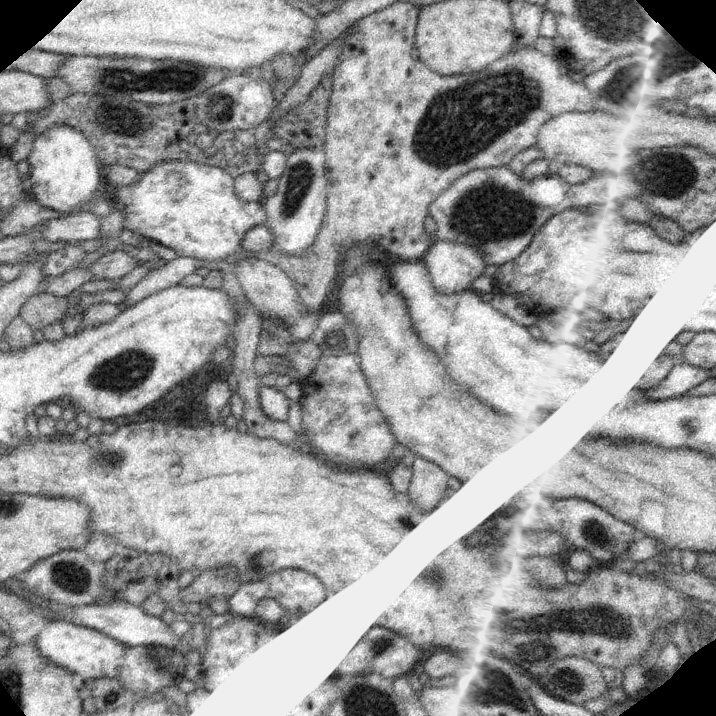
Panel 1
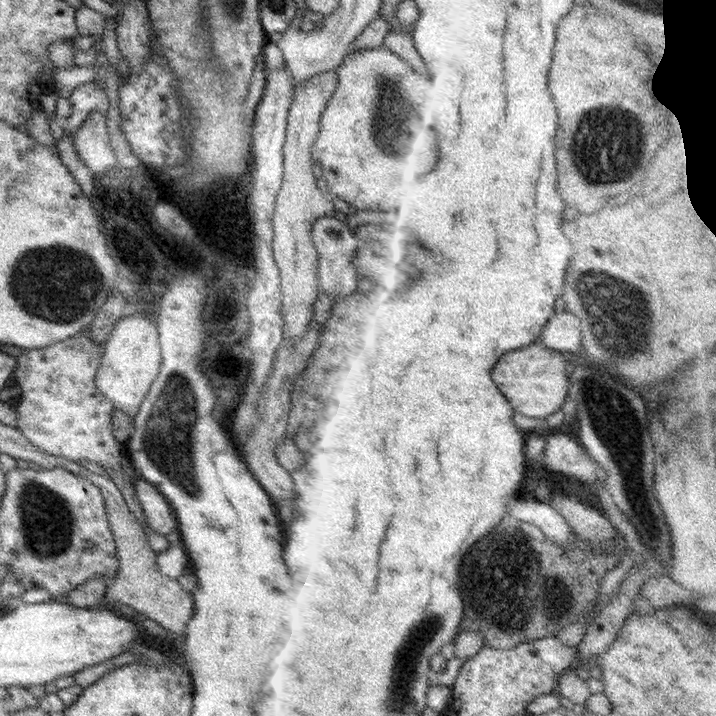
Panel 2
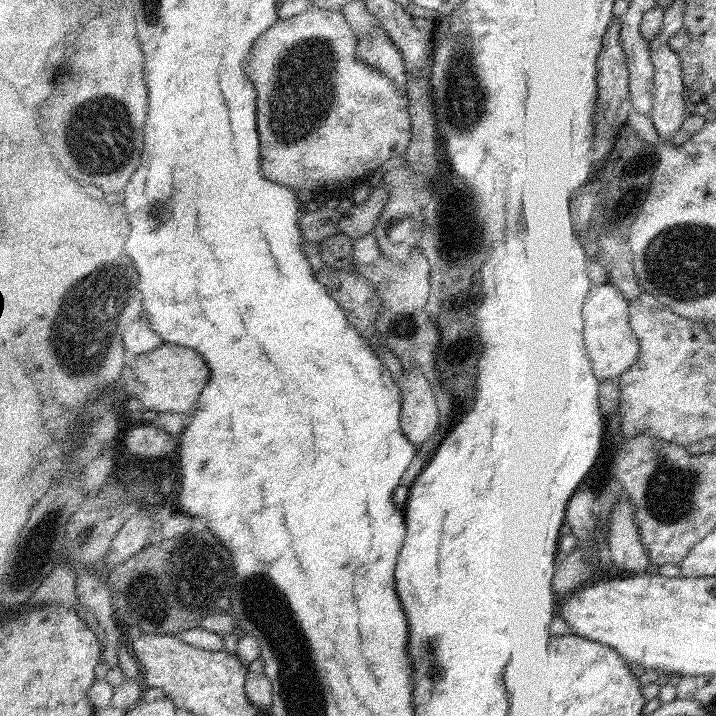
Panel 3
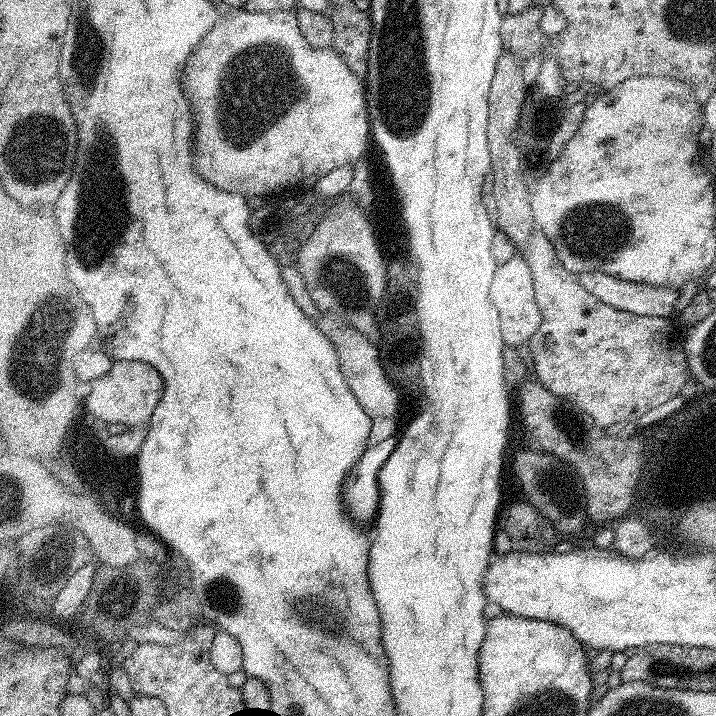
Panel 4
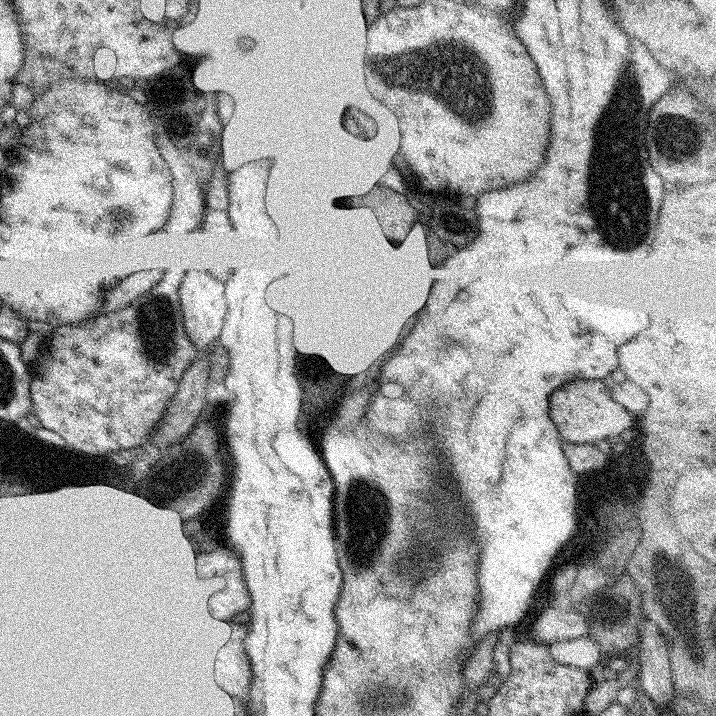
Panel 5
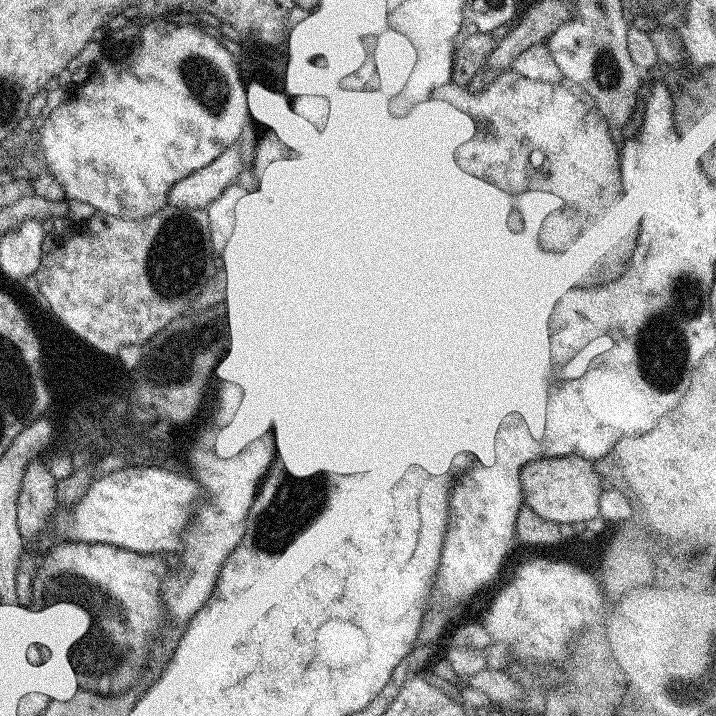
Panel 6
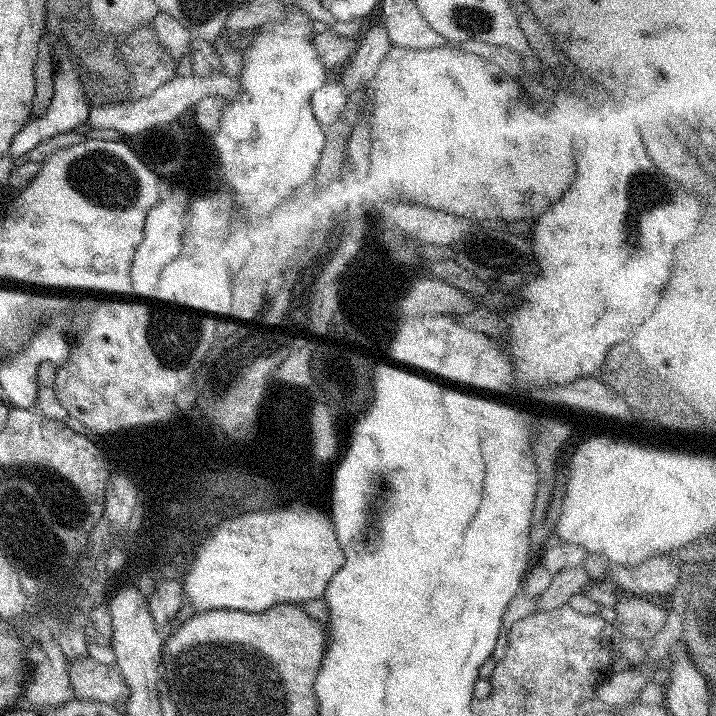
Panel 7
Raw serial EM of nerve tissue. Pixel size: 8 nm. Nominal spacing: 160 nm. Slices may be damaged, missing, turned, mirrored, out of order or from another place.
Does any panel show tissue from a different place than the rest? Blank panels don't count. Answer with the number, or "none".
1

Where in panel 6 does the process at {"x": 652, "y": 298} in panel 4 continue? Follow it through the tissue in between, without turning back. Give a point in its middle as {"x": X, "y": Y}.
{"x": 204, "y": 185}

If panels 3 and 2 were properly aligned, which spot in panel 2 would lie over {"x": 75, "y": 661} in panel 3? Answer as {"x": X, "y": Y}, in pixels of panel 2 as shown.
{"x": 627, "y": 668}

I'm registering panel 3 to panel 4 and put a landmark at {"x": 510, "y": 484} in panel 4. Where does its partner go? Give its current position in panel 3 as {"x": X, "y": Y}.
{"x": 578, "y": 503}

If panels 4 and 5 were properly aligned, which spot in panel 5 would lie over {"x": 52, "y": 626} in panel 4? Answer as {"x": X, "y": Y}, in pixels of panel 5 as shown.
{"x": 664, "y": 649}

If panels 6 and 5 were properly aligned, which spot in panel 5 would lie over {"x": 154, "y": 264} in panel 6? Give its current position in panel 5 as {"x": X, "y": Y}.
{"x": 140, "y": 360}

